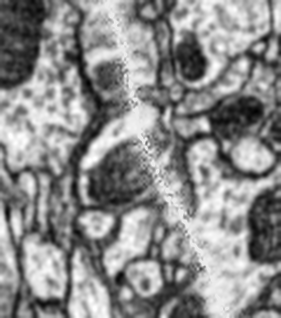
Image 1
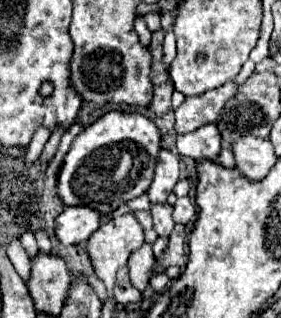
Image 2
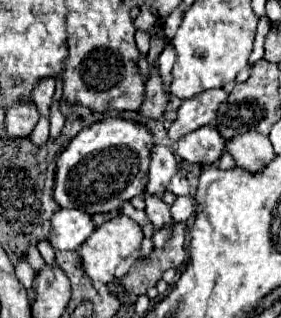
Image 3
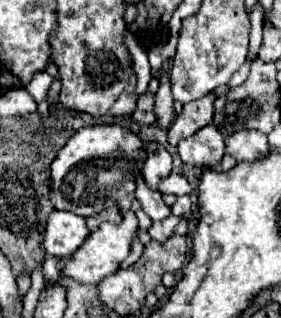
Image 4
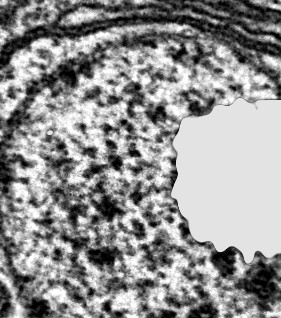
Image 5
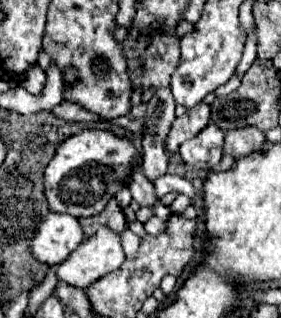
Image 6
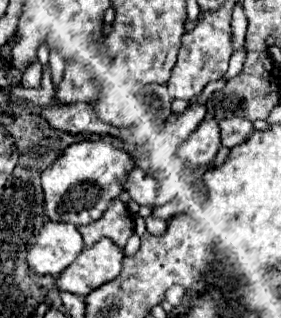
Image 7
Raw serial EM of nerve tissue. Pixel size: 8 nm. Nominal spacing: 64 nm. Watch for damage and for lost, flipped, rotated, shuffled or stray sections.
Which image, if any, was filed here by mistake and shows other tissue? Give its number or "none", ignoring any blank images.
5

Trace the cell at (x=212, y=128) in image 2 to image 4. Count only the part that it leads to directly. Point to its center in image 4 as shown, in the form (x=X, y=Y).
(x=206, y=149)

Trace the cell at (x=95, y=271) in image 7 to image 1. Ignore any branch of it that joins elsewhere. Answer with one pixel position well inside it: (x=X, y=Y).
(x=133, y=241)

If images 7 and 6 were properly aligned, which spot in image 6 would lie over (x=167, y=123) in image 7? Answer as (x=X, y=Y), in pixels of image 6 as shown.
(x=173, y=128)

